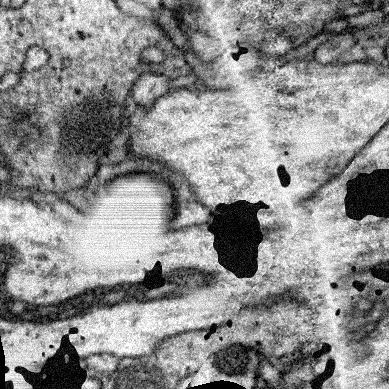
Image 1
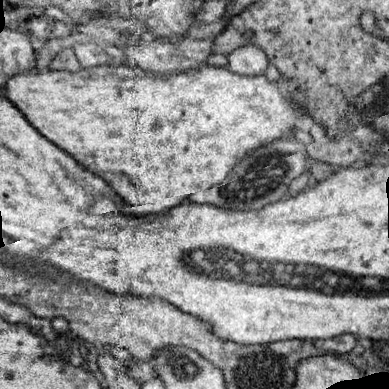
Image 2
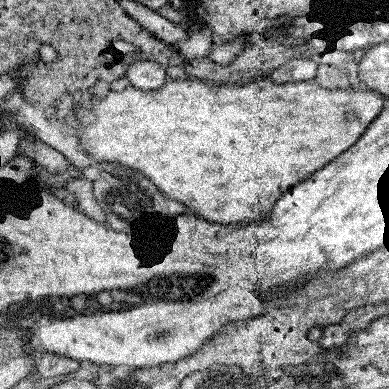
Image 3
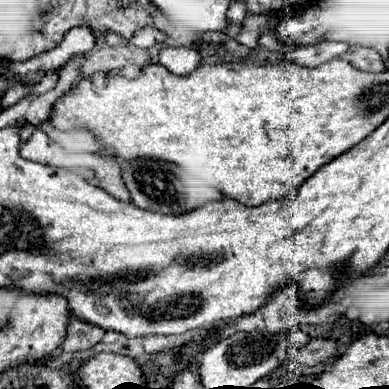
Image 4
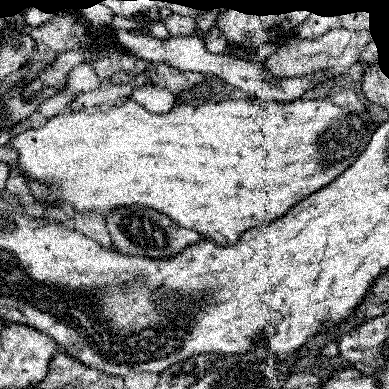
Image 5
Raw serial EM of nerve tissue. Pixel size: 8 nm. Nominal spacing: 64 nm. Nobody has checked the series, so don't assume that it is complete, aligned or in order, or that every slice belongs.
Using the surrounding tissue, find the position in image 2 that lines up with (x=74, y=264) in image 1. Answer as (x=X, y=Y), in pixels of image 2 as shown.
(x=337, y=234)

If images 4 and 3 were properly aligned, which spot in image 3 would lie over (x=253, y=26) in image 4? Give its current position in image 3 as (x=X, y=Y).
(x=225, y=45)

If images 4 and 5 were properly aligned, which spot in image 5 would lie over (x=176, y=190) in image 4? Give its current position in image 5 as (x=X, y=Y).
(x=152, y=229)

